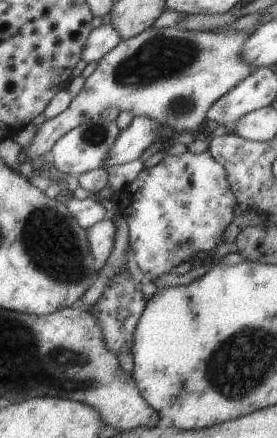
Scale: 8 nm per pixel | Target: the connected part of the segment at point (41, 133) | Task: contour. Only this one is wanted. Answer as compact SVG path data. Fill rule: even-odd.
M150 26L142 33L120 41L98 62L94 72L85 79L85 87L76 97L72 98L68 109L40 124L32 142L27 148L22 147L21 149L21 152L25 154L24 159L34 162L34 159L42 155L49 155L54 144L63 135L82 125L91 117L99 116L108 108L130 111L134 117L150 117L154 119L154 123L170 127L175 133L187 131L195 134L198 127L204 123L208 110L214 105L214 102L246 79L247 75L254 73L255 69L258 69L258 67L250 67L242 57L244 41L250 39L250 34L246 33L246 30L241 30L239 26L220 33L196 32L174 27L158 29L158 27Z

